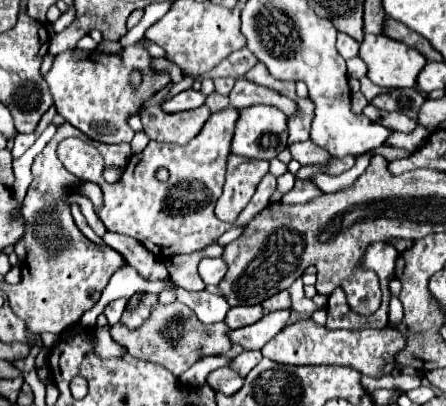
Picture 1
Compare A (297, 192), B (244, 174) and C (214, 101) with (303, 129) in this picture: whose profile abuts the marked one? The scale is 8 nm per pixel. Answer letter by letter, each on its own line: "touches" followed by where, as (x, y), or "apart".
A: apart
B: apart
C: apart

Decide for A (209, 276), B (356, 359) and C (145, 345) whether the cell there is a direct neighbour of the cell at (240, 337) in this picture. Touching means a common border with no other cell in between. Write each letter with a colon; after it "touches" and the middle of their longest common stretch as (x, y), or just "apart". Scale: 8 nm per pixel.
A: apart
B: touches (274, 335)
C: touches (229, 336)

